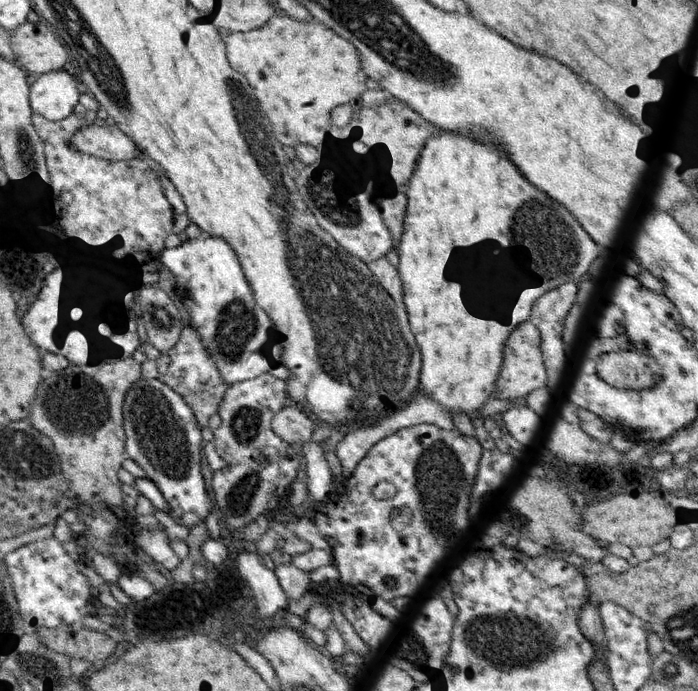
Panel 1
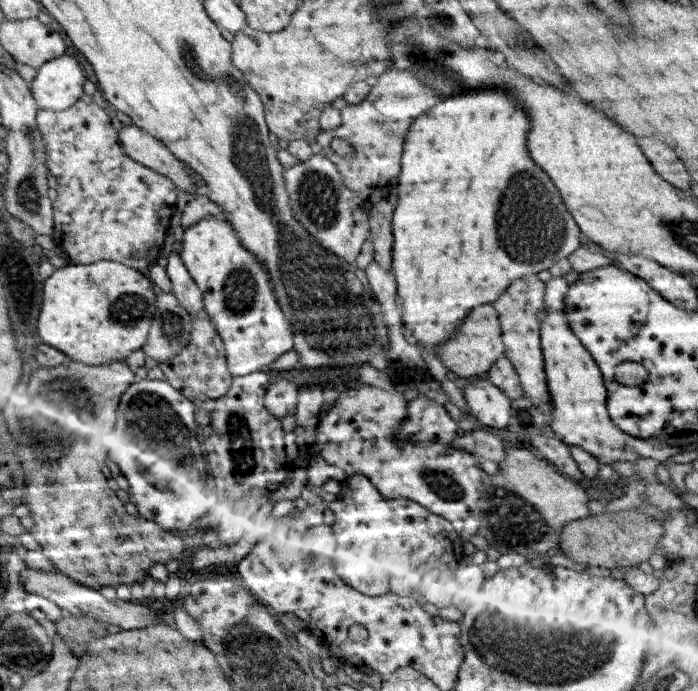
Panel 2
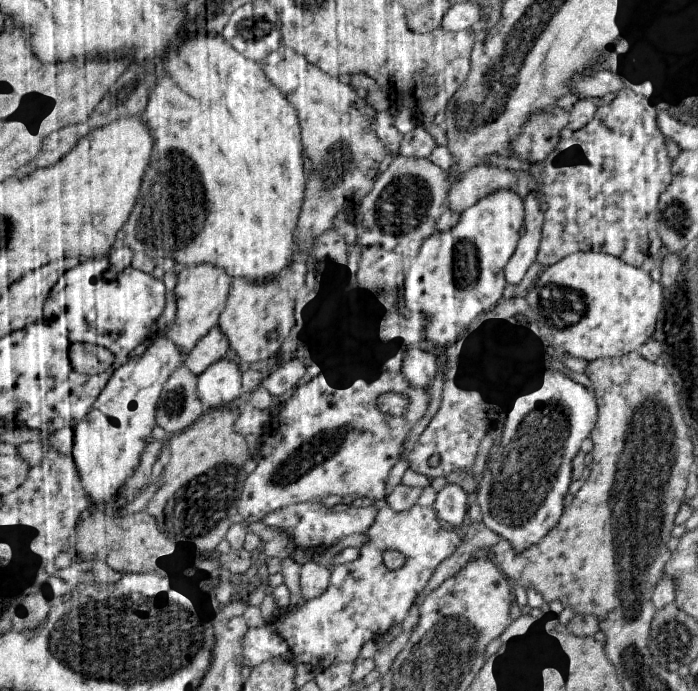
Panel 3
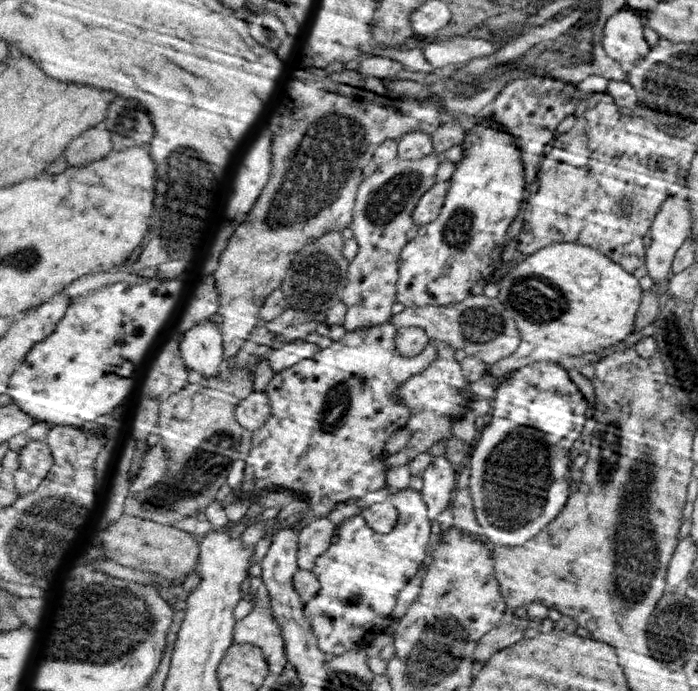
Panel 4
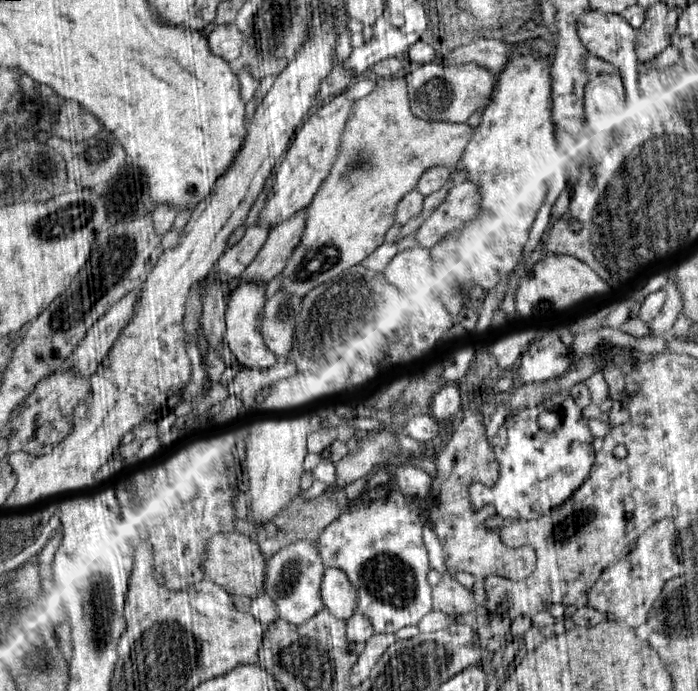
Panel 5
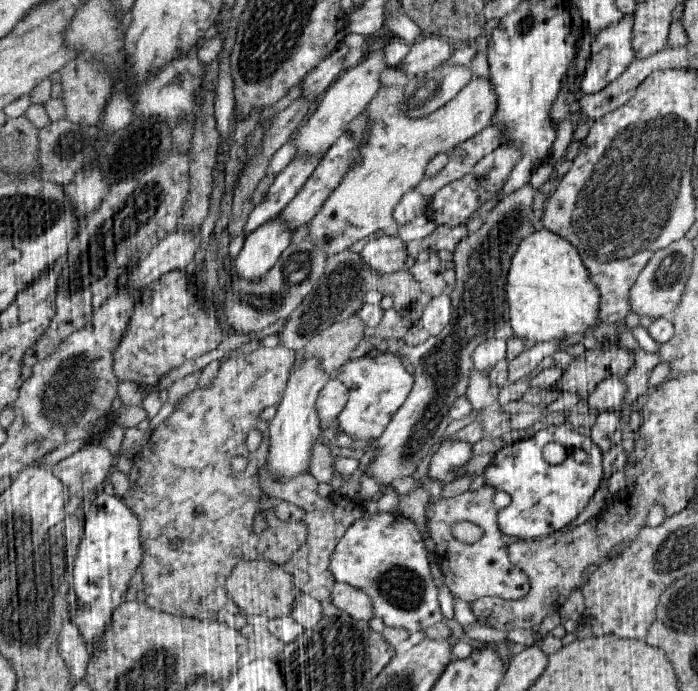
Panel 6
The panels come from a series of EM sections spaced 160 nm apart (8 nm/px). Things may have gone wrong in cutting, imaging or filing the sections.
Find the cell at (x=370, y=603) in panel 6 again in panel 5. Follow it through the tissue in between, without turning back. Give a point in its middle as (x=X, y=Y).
(x=341, y=594)

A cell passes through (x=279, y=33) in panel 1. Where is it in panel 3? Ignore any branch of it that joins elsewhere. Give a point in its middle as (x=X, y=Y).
(x=329, y=10)

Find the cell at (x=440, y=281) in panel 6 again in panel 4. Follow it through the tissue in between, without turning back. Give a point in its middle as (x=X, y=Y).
(x=326, y=442)

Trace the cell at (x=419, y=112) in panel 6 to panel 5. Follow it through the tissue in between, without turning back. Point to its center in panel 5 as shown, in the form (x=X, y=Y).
(x=450, y=94)

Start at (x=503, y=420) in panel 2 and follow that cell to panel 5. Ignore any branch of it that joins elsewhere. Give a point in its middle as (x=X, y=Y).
(x=246, y=308)

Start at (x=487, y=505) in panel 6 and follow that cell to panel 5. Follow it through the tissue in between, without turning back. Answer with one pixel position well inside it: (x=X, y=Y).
(x=467, y=544)

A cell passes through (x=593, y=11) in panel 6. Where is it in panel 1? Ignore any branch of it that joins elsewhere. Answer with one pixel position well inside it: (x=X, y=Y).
(x=54, y=96)

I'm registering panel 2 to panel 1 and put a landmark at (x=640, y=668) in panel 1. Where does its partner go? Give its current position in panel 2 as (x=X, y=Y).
(x=648, y=673)

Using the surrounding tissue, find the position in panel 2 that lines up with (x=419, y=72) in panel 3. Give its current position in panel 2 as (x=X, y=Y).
(x=285, y=75)

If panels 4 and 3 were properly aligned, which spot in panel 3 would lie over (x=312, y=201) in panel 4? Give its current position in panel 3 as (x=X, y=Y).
(x=331, y=209)

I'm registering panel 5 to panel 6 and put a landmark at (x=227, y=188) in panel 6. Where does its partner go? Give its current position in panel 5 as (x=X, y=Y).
(x=227, y=204)

